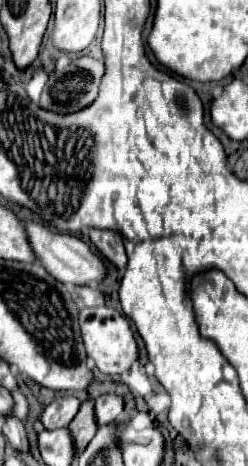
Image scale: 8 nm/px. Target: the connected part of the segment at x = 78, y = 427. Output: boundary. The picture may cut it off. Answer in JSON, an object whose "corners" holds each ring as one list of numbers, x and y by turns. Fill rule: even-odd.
{"corners":[[86,399,76,415,76,419,72,419,72,423,68,425,76,449,84,449,88,445,88,441,96,435,98,425,94,423,94,399]]}

